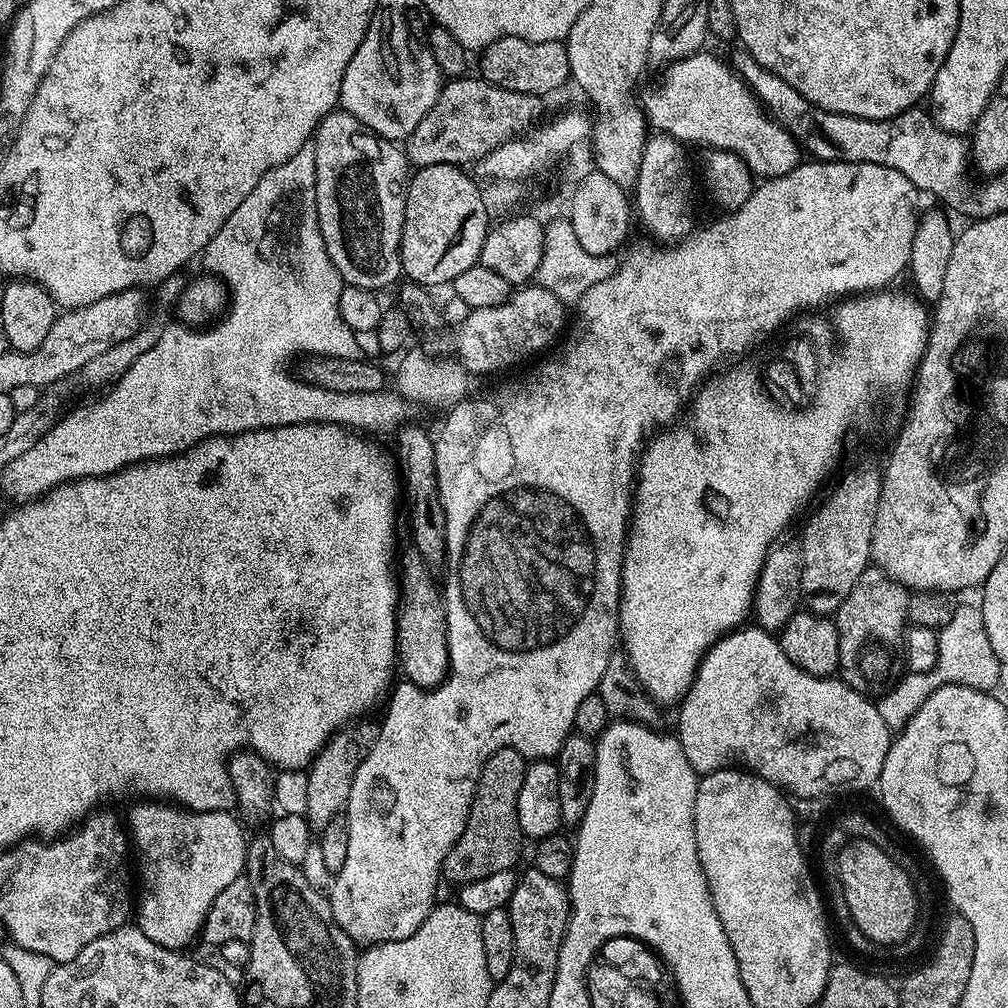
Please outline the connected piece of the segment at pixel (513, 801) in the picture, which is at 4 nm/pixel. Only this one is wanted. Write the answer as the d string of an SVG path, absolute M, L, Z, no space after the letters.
M499 748L484 763L466 826L442 865L445 881L453 880L456 886L469 884L478 878L490 878L490 874L498 874L498 870L515 865L520 847L526 844L518 822L518 790L522 790L522 778L528 766L529 761L517 748Z

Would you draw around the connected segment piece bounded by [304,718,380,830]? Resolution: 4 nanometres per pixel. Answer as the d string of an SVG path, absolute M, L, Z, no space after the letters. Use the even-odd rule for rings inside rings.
M357 718L337 728L332 737L326 741L323 748L316 753L306 775L306 808L304 816L313 829L319 830L334 818L343 813L348 806L350 786L354 786L354 774L358 774L358 766L366 758L366 754L374 746L380 733L379 723L372 718Z

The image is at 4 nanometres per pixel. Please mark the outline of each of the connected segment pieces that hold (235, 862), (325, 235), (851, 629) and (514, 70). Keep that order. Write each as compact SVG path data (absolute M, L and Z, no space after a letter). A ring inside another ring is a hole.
M144 798L139 801L141 804L136 804L128 812L128 820L126 816L126 831L130 837L131 847L140 855L140 876L144 879L144 893L139 893L138 896L138 916L140 912L140 920L138 920L138 927L142 930L142 934L146 934L146 938L150 938L150 942L154 942L163 948L170 948L173 950L183 949L183 944L188 944L192 939L197 939L204 927L204 919L208 913L208 908L214 906L214 898L218 898L218 894L222 894L222 890L226 890L226 886L230 886L230 882L234 882L234 878L242 875L242 865L244 857L248 854L248 846L246 843L246 835L240 829L241 821L237 819L231 811L227 812L194 812L185 810L172 802L161 802L156 798Z
M333 110L321 120L314 133L316 163L316 209L322 242L330 262L345 285L381 290L401 279L400 239L404 229L404 203L410 179L410 161L399 143L383 140L349 112Z
M869 566L862 570L862 578L854 582L854 590L850 590L846 602L842 602L834 614L840 659L838 676L855 692L872 694L875 688L883 689L893 679L892 671L896 668L896 660L898 664L898 653L909 623L909 595L909 589L903 588L881 568Z
M507 36L495 40L479 53L480 72L483 79L494 86L506 90L518 90L522 94L531 94L541 98L547 97L547 92L556 92L564 83L569 83L571 77L570 61L567 58L565 45L559 40L554 42L530 42L517 36Z

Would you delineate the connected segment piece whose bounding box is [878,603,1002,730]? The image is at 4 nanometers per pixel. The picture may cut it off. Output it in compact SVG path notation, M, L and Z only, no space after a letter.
M975 603L968 604L965 608L964 605L957 607L954 618L950 618L946 627L939 629L938 662L935 666L928 672L904 674L904 677L900 681L897 679L883 693L885 696L878 700L882 722L886 722L886 726L893 730L904 729L906 722L910 722L910 718L918 710L918 706L922 706L922 702L926 702L926 698L930 698L934 690L947 684L961 684L979 692L991 693L996 690L992 688L1000 684L1000 671L1002 665L998 654L994 654L994 649L990 646L990 638L986 638L979 607Z

